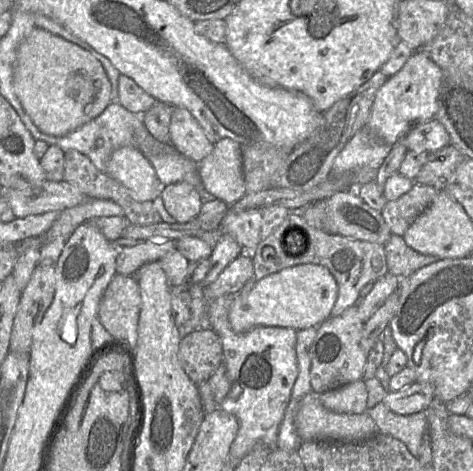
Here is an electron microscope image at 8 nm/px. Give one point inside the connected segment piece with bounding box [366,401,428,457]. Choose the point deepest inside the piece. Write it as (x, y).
(410, 429)

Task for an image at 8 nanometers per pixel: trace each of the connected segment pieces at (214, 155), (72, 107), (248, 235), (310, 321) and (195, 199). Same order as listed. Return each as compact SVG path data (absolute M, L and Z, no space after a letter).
M230 138L215 143L213 151L197 163L198 174L205 190L229 205L234 204L246 194L242 165L242 146Z
M34 29L19 45L13 89L34 125L51 136L64 136L99 116L111 103L111 83L101 63L88 51L44 29Z
M282 205L237 212L229 208L219 229L231 235L245 250L254 250L289 215L291 210Z
M308 263L287 267L260 280L253 280L255 280L254 287L247 295L233 295L228 318L231 328L237 333L245 333L259 326L277 326L295 330L318 327L331 317L332 308L338 297L335 277L328 268L319 264Z
M187 182L163 186L160 197L166 211L178 224L194 219L203 204L196 188Z

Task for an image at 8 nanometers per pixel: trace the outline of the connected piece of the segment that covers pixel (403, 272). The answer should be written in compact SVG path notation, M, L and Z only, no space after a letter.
M391 234L387 242L384 244L388 273L399 278L404 278L417 271L418 269L434 263L438 260L436 256L422 254L406 245L402 236Z

